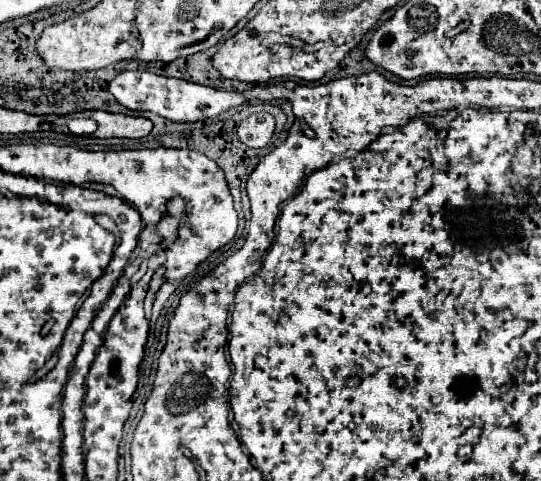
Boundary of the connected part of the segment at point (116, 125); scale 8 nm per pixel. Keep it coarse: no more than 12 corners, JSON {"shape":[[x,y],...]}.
{"shape":[[97,112],[97,138],[143,138],[151,120]]}

